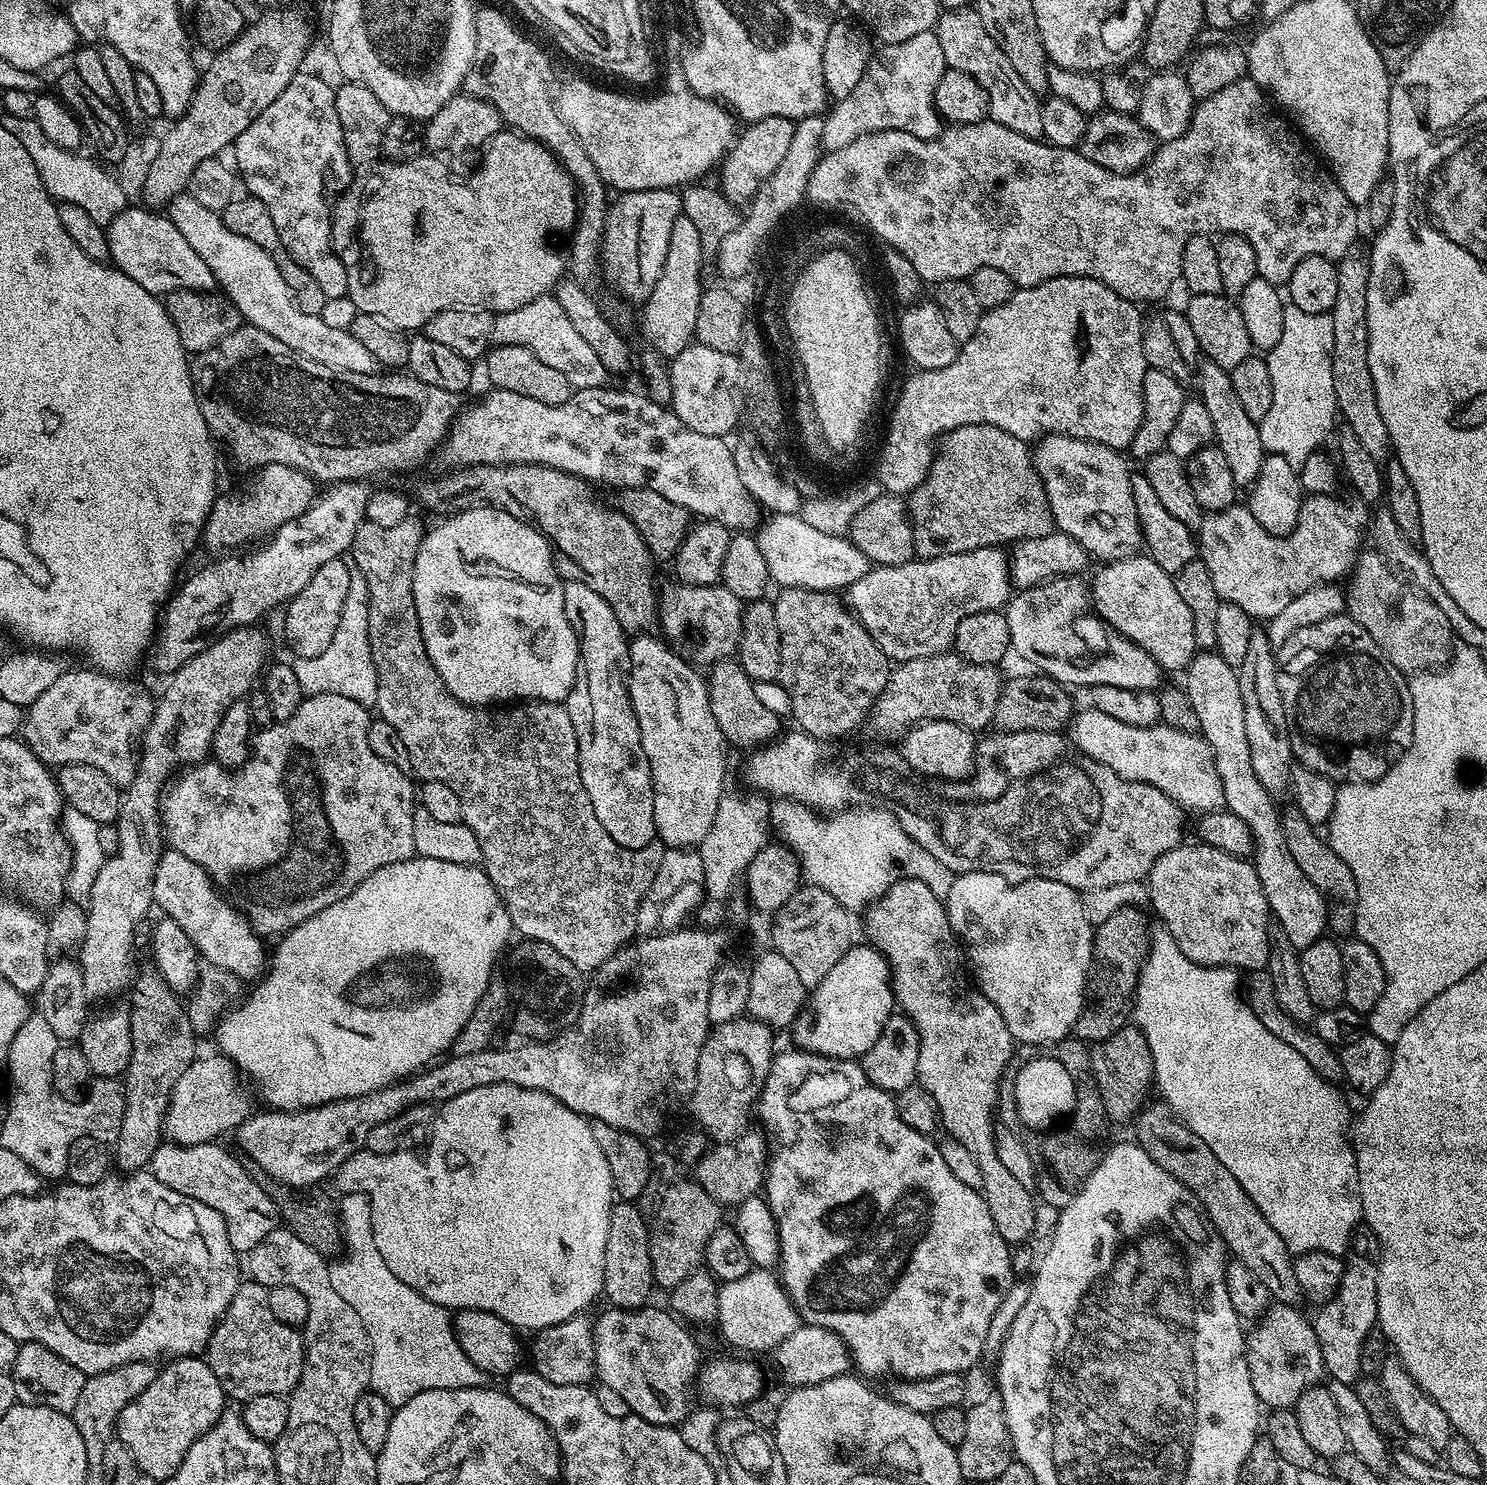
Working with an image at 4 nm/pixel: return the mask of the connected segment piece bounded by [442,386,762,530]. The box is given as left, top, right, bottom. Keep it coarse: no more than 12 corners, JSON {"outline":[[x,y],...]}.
{"outline":[[612,387],[501,388],[453,420],[450,466],[541,464],[761,523],[725,437]]}

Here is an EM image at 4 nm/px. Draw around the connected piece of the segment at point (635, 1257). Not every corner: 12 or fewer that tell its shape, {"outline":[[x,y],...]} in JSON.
{"outline":[[616,1202],[603,1299],[643,1308],[654,1293],[649,1221]]}

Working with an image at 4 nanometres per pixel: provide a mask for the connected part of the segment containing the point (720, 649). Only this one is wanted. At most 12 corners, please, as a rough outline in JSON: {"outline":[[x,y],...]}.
{"outline":[[671,582],[658,620],[700,656],[737,655],[745,605],[720,584]]}

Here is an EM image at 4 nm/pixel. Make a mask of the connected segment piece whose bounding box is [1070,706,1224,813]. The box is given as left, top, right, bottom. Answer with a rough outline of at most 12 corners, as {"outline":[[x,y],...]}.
{"outline":[[1091,706],[1077,750],[1185,809],[1224,803],[1212,748],[1163,722],[1126,726]]}

